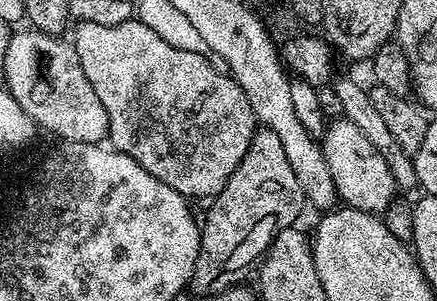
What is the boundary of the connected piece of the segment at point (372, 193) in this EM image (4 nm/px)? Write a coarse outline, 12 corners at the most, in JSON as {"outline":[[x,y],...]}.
{"outline":[[332,118],[321,146],[338,198],[382,213],[397,186],[353,121]]}

